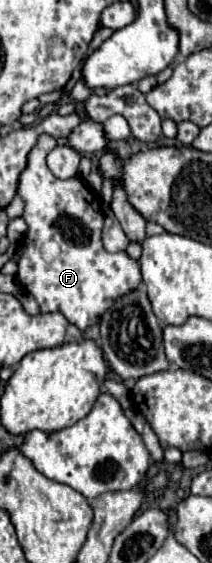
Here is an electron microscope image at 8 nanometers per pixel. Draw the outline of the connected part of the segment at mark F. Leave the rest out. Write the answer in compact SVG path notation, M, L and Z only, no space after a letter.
M42 135L38 139L38 145L34 151L30 151L30 159L26 165L26 171L20 175L20 185L18 185L18 195L24 199L24 221L28 223L28 233L20 241L24 253L18 261L18 281L20 285L34 295L38 301L38 307L42 313L62 313L72 325L76 325L80 331L86 327L94 325L108 309L110 301L116 301L118 297L134 291L142 283L140 275L140 265L136 259L132 259L126 251L120 253L108 253L102 243L102 207L84 181L80 177L72 179L58 179L52 175L52 171L46 165L46 155L56 147L56 141L50 135Z

